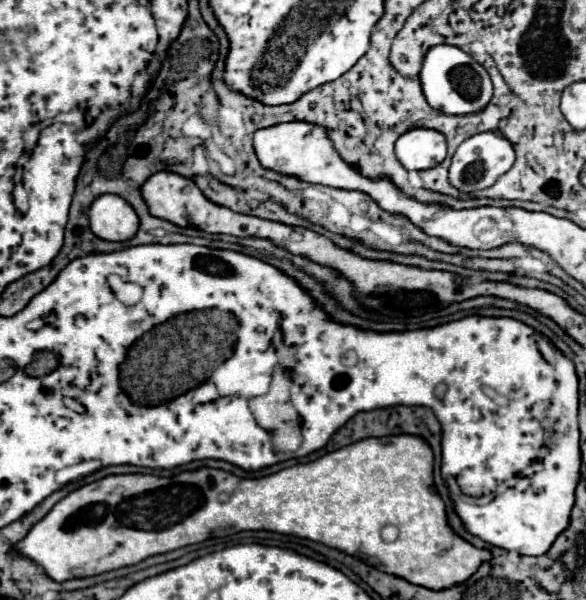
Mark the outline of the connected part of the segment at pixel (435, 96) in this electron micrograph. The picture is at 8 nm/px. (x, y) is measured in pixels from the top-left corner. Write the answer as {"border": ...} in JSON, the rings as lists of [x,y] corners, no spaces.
{"border":[[[436,44],[428,48],[420,68],[420,84],[426,102],[444,114],[476,112],[482,110],[492,98],[492,82],[486,68],[462,48],[450,44]]]}

